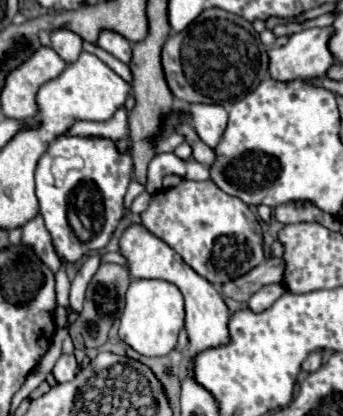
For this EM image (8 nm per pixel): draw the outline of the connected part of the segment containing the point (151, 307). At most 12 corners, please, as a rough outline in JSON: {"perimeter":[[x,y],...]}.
{"perimeter":[[131,280],[119,338],[165,356],[183,328],[183,296]]}

